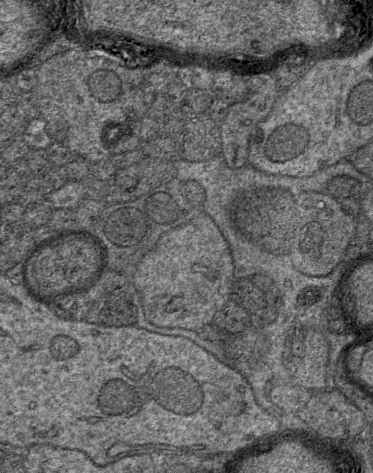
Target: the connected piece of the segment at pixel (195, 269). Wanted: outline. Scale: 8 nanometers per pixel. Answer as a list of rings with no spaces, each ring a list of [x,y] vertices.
[[[202,211],[186,224],[163,234],[156,246],[138,263],[130,282],[141,297],[144,315],[150,323],[158,327],[197,331],[211,324],[216,313],[230,299],[233,270],[233,258],[227,240],[214,220]]]

